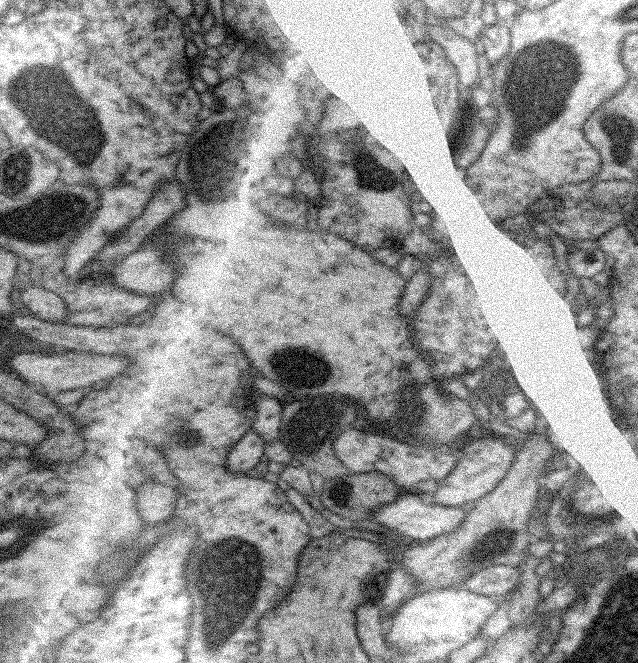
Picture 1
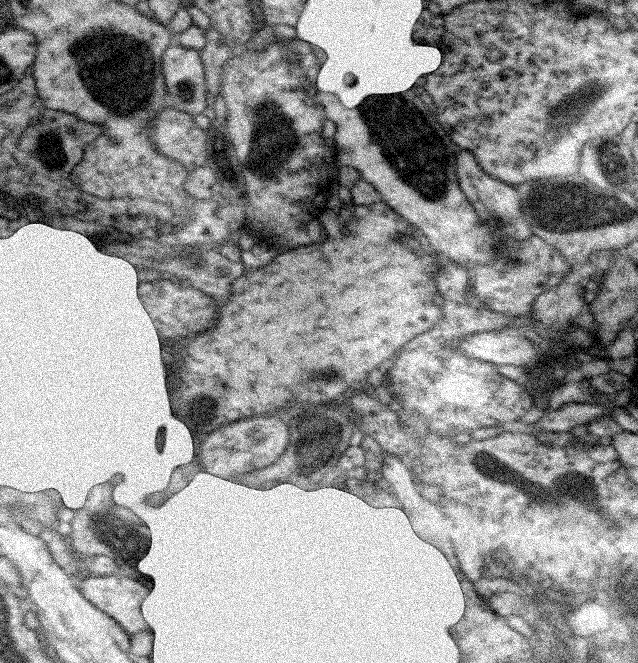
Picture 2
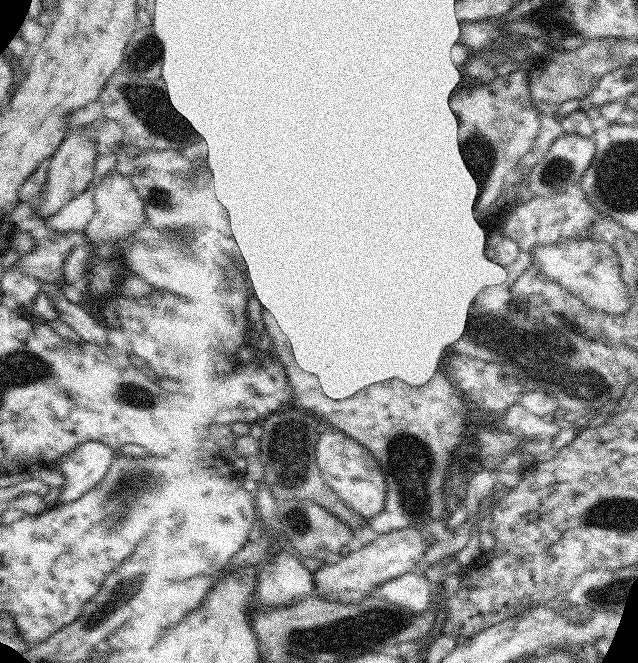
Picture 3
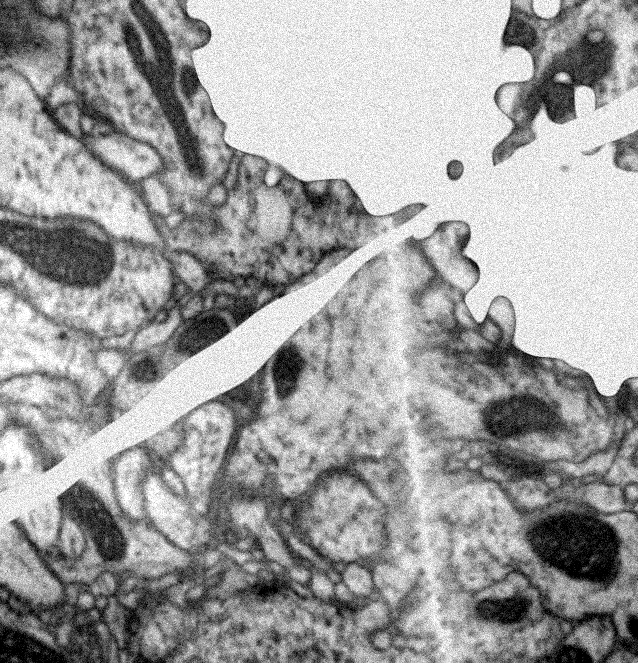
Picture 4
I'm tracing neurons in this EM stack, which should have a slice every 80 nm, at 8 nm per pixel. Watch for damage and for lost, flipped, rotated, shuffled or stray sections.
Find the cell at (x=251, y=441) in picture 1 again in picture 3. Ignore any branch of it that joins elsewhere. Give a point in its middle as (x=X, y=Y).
(x=44, y=570)

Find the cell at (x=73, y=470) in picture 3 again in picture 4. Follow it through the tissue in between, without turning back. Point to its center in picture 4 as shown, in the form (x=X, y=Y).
(x=130, y=159)

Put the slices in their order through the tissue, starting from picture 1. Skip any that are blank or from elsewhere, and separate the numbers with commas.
1, 4, 2, 3

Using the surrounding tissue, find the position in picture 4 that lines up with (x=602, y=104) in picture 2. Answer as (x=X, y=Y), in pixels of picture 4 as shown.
(x=575, y=51)

